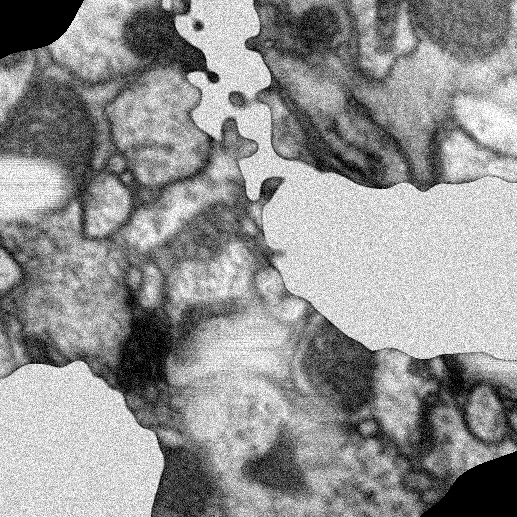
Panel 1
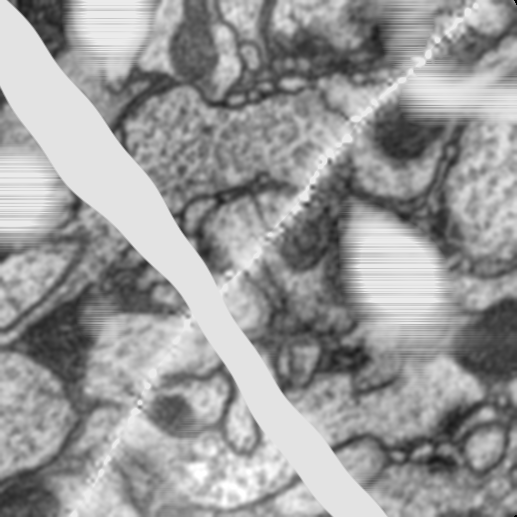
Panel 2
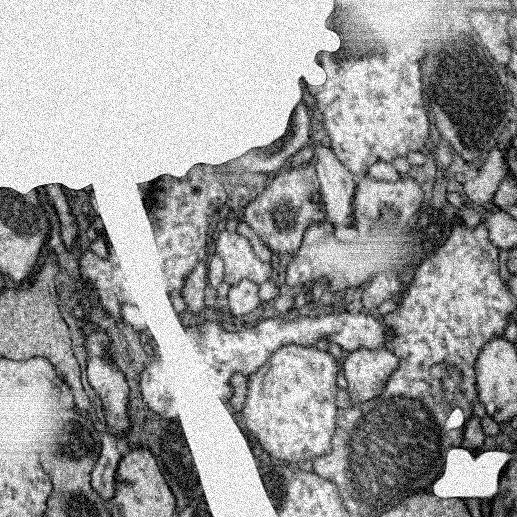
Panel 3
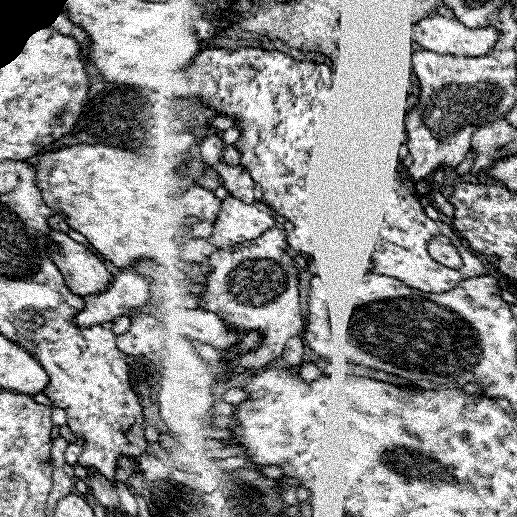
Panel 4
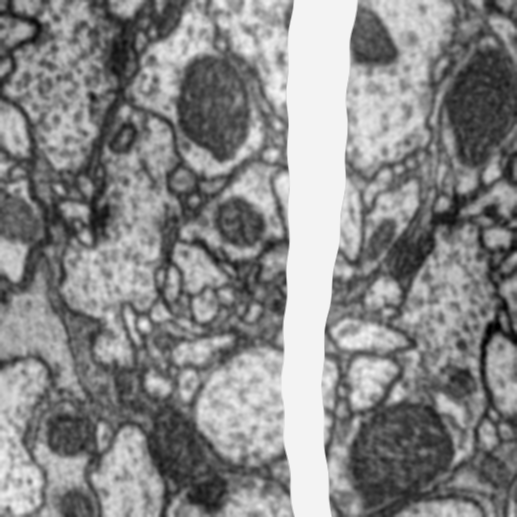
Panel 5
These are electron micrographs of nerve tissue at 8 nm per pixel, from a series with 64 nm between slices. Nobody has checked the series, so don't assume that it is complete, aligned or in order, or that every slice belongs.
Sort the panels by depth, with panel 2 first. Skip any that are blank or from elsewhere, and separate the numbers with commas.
2, 4, 5, 3, 1

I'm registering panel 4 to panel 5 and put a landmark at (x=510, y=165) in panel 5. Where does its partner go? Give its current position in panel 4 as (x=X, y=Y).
(x=127, y=505)

